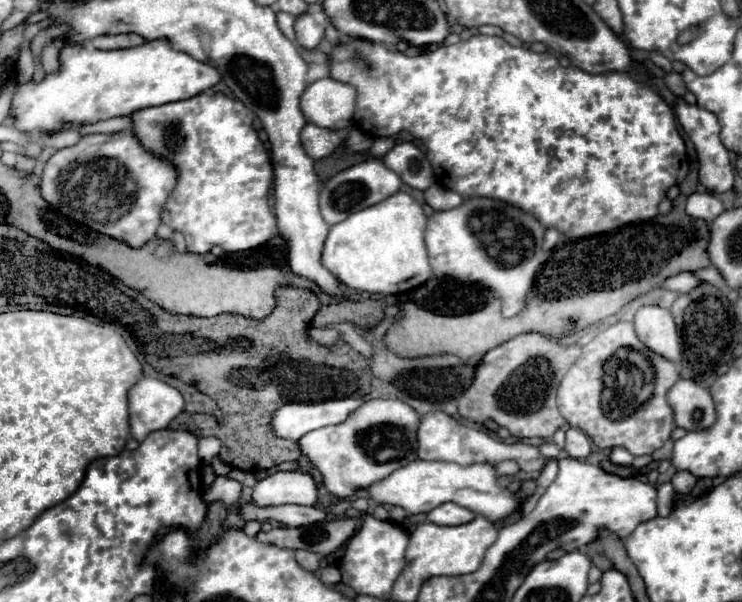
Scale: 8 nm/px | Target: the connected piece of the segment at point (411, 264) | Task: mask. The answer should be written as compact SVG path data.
M399 191L395 197L361 209L347 221L333 225L325 241L323 265L351 289L381 295L405 293L435 276L423 241L425 223L427 217L421 205L411 195Z

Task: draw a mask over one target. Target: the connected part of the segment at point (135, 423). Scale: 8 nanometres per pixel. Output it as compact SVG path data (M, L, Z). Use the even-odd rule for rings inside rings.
M143 377L129 393L131 435L143 441L149 433L167 429L183 409L185 399L175 387L159 379Z

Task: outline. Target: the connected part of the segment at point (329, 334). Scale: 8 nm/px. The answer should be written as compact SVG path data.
M311 329L309 331L309 335L317 341L317 343L321 343L321 345L331 345L331 343L335 343L337 339L339 339L339 333L337 331L333 331L333 329Z

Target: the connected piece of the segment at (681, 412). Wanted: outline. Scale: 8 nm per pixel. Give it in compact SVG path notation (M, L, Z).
M679 379L671 387L671 393L667 393L667 399L673 407L677 427L687 431L703 431L717 421L711 393L705 387L699 387L695 381Z

